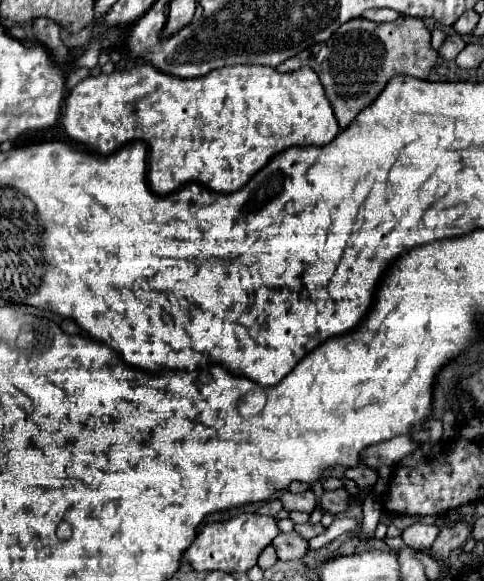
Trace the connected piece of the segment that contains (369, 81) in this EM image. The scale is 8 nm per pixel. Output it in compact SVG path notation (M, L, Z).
M353 18L339 26L339 30L327 40L319 42L297 56L277 66L279 72L291 72L309 66L317 72L325 94L333 106L339 128L345 130L355 116L367 108L387 86L393 76L413 76L427 80L431 66L437 62L437 54L431 52L429 30L419 18L399 18L395 22L377 24L365 18Z

